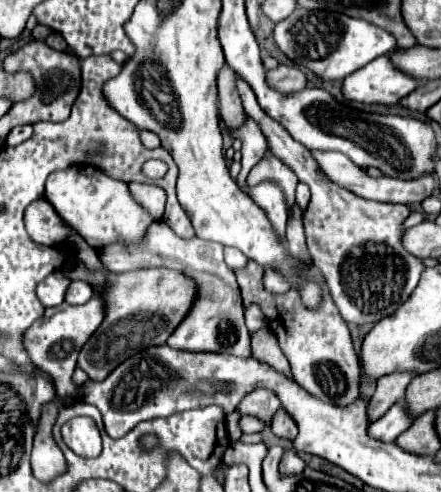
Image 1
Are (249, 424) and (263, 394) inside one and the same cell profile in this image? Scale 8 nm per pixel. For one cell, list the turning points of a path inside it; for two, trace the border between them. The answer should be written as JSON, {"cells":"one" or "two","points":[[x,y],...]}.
{"cells":"two","points":[[242,415],[254,415],[255,417],[262,419],[262,422],[265,422],[268,428]]}

